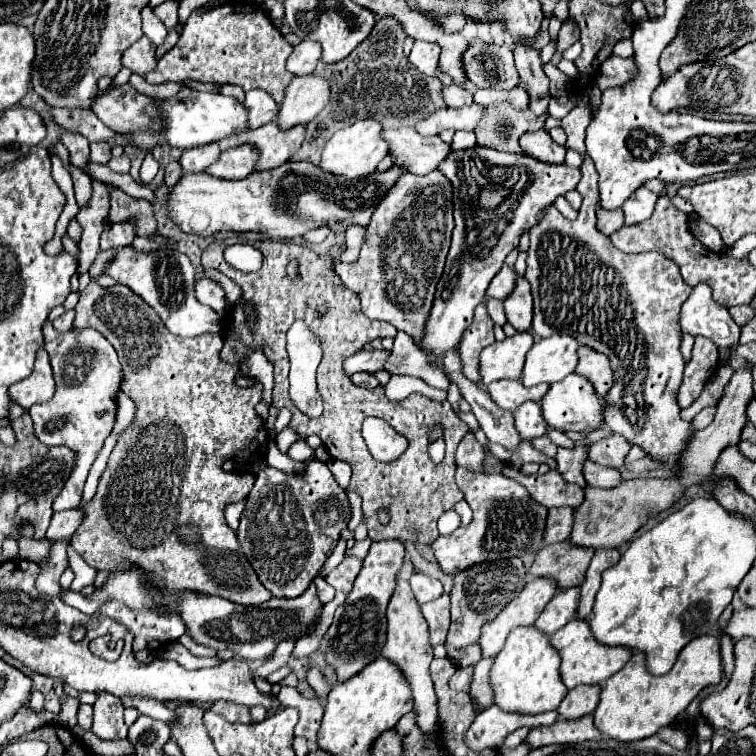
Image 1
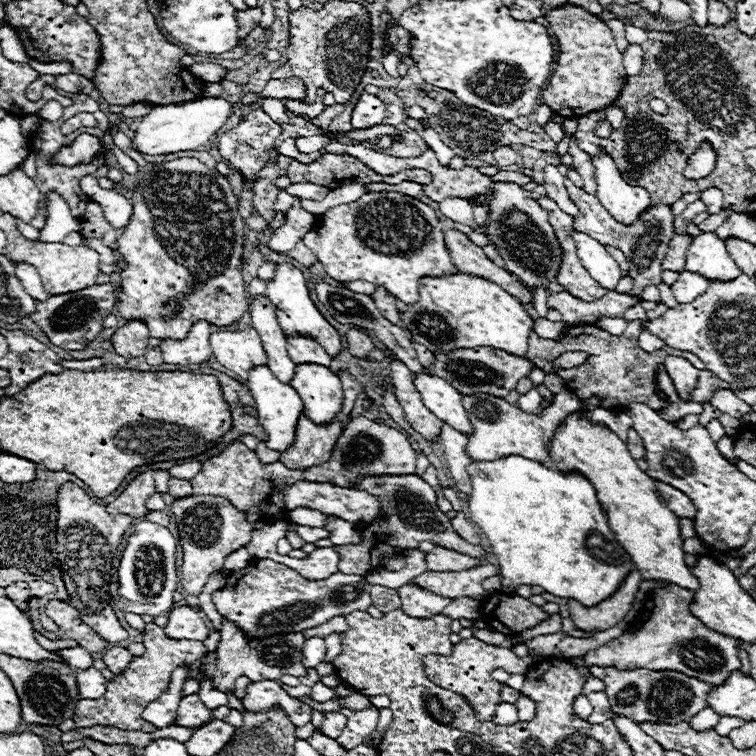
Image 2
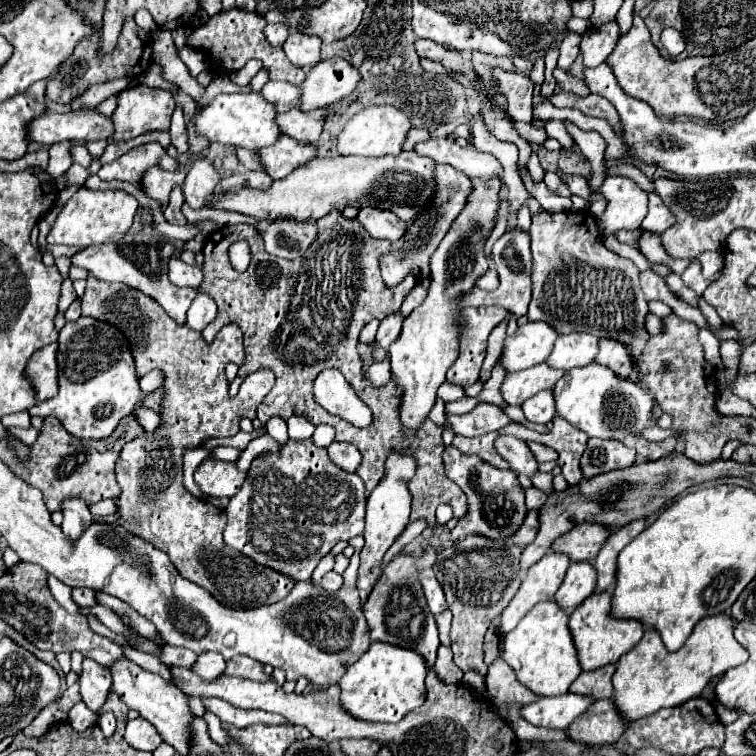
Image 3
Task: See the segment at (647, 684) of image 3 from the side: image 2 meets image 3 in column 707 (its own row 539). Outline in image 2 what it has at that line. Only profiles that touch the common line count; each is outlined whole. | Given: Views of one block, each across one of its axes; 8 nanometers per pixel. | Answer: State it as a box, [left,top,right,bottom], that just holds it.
[550,414,700,590]

